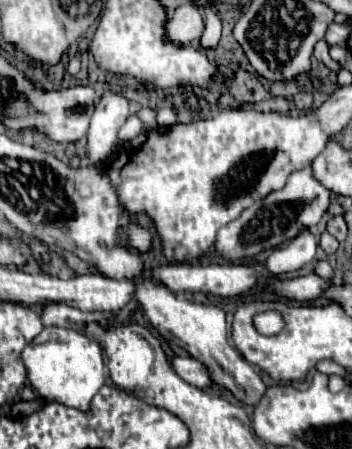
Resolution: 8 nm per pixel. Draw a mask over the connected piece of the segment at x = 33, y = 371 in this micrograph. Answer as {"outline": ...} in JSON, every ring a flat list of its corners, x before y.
{"outline":[[50,326,44,328,24,350,22,360,26,364,28,380,38,396,46,402,60,402,64,406,90,414,92,398,106,382,106,364,102,348,96,340,84,336,78,330]]}

